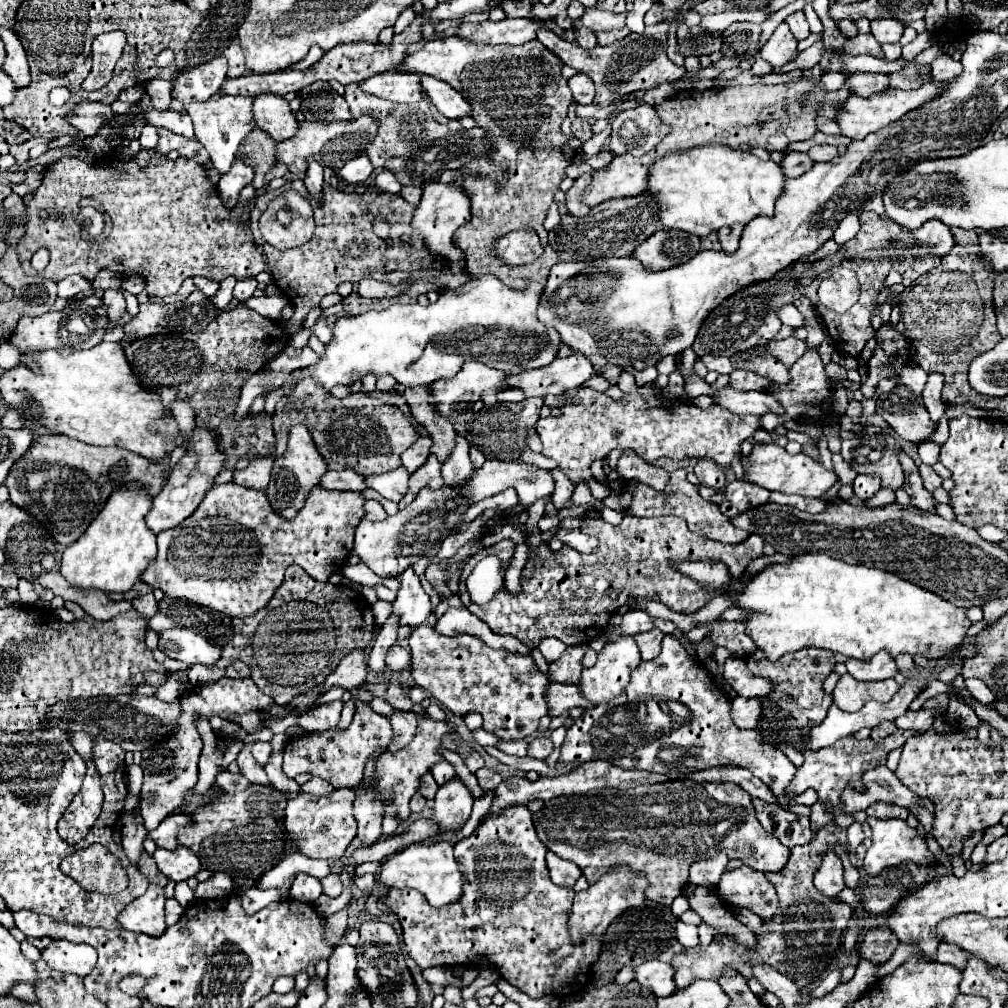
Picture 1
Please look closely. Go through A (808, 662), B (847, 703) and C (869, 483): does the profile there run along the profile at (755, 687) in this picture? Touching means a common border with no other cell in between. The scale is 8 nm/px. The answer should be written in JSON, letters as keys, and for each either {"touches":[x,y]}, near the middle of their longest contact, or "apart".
{"A":{"touches":[759,676]},"B":"apart","C":"apart"}

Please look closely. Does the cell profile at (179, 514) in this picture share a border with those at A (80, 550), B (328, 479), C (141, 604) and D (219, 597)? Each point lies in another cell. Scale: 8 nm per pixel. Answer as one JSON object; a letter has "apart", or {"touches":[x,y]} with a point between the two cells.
{"A":{"touches":[145,521]},"B":"apart","C":"apart","D":{"touches":[189,515]}}

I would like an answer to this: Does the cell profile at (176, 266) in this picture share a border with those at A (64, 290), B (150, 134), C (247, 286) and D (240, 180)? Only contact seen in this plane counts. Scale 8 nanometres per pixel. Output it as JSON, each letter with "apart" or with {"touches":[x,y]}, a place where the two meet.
{"A":{"touches":[74,274]},"B":{"touches":[146,147]},"C":{"touches":[245,278]},"D":{"touches":[222,202]}}

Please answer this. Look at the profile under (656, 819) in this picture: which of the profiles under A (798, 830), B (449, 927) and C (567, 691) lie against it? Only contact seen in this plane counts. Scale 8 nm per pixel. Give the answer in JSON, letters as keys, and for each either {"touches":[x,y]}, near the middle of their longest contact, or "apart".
{"A":{"touches":[765,829]},"B":{"touches":[537,833]},"C":"apart"}

